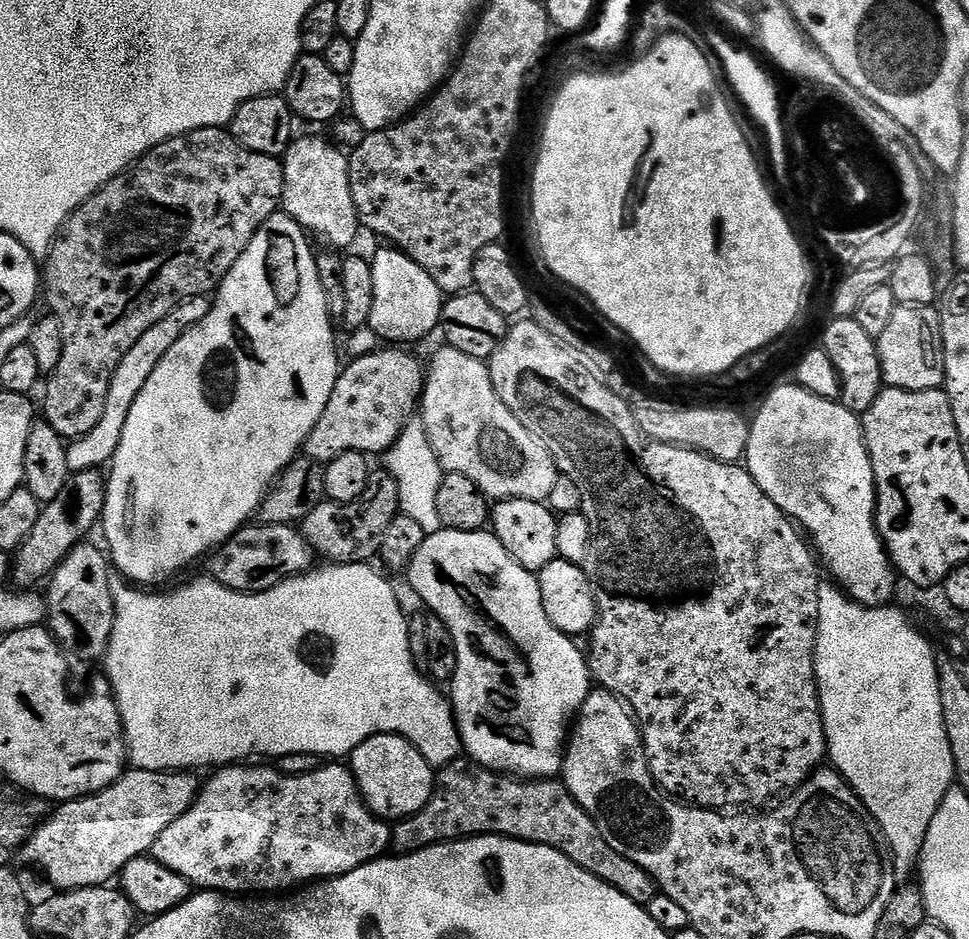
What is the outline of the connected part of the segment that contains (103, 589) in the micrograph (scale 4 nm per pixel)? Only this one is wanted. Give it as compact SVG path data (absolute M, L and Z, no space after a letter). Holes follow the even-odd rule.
M88 543L77 544L47 581L46 624L52 635L67 651L69 648L70 651L92 660L95 656L103 657L108 651L116 617L116 597L109 557ZM108 568L110 573L108 573Z

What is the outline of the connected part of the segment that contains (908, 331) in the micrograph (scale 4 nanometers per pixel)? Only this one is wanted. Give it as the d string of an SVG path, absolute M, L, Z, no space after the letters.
M909 304L898 306L894 318L878 337L882 378L889 388L898 390L930 390L944 383L944 343L940 333L940 314L935 307L919 308Z

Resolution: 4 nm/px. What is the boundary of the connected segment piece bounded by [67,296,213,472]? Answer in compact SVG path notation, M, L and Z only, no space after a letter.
M208 296L190 298L177 306L173 312L166 314L162 322L150 326L150 330L146 330L146 334L142 334L142 338L138 338L138 342L130 346L122 362L118 362L118 370L114 370L114 378L110 382L110 394L106 394L106 406L102 410L102 422L98 422L98 426L94 426L90 434L80 437L79 440L73 440L67 445L69 469L76 472L85 472L91 468L100 470L111 461L112 455L118 450L120 435L126 426L126 418L130 414L130 406L134 406L134 398L138 398L154 366L158 366L166 350L174 346L174 342L186 329L193 328L198 322L202 322L202 318L206 318L212 306L213 301Z

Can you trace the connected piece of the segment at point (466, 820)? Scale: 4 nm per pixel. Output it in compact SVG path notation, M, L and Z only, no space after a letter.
M461 758L453 763L444 765L443 768L439 769L436 777L436 787L433 791L430 802L420 812L415 812L413 816L408 817L407 820L401 820L391 825L392 829L392 842L390 845L391 851L396 854L407 854L410 852L421 852L424 848L429 848L435 844L446 844L454 840L463 840L465 838L471 838L474 836L506 836L510 840L521 840L527 844L541 844L542 846L550 846L554 850L558 850L566 858L570 858L578 866L582 866L582 870L586 870L590 874L594 874L604 884L608 884L612 888L622 893L626 898L630 898L630 902L646 906L650 902L650 898L654 898L658 895L658 889L656 886L656 880L650 874L646 874L646 870L642 870L642 866L638 866L634 862L630 862L630 858L626 858L622 854L618 854L618 850L614 850L610 846L610 842L606 842L606 838L602 838L602 834L598 830L595 820L592 816L584 809L575 798L568 793L568 788L563 782L556 778L517 778L511 774L501 774L494 772L490 768L484 768L480 764L473 762L468 758Z

